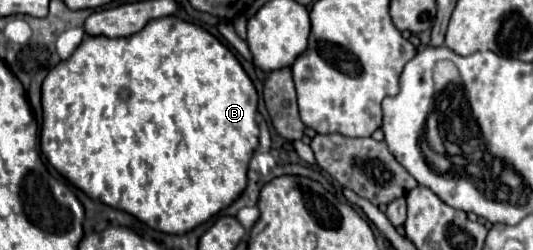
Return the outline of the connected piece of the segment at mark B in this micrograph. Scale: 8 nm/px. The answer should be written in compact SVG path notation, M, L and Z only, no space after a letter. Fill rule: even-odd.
M165 16L151 20L141 32L125 38L107 38L107 36L85 36L71 58L59 62L43 80L43 124L41 124L41 152L47 156L49 164L65 176L73 186L83 190L89 198L101 200L107 206L125 210L147 226L167 232L167 234L185 234L213 218L219 210L227 208L233 200L239 198L247 186L247 166L249 158L257 148L259 128L255 122L257 116L257 90L251 78L245 74L237 58L227 46L223 46L213 34L203 30L197 24L185 22L177 16ZM129 90L129 98L121 98L121 92Z

